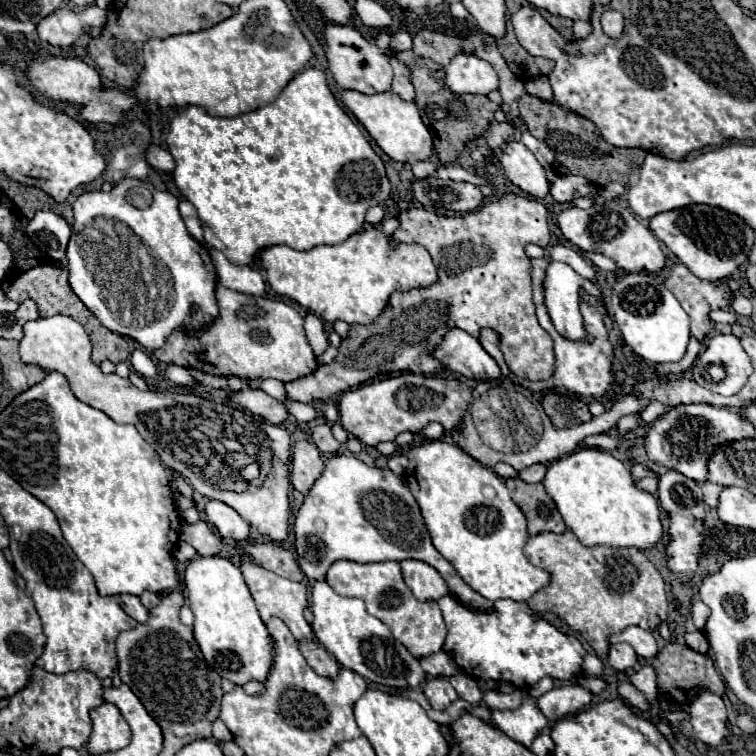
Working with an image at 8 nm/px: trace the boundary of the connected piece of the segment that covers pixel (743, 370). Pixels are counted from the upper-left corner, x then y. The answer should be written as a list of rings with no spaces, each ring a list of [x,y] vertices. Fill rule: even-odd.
[[[716,334],[714,338],[710,338],[692,366],[692,378],[700,386],[722,396],[732,396],[740,392],[750,374],[752,374],[750,358],[744,352],[740,340],[732,334]],[[710,364],[720,364],[726,370],[724,380],[714,382],[710,378],[708,374]]]

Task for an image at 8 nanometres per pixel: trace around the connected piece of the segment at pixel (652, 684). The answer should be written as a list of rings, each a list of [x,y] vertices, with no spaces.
[[[642,668],[640,672],[634,672],[634,674],[630,676],[630,682],[632,682],[648,700],[654,700],[654,696],[658,694],[656,670],[654,670],[654,668]]]

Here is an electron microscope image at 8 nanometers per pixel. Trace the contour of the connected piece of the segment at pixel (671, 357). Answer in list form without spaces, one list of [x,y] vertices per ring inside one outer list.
[[[636,272],[626,274],[614,282],[612,290],[612,316],[618,324],[624,342],[648,364],[680,362],[686,354],[690,328],[688,314],[682,310],[676,296],[664,286],[658,276]]]

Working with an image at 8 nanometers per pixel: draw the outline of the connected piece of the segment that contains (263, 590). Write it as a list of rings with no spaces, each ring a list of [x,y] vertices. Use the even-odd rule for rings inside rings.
[[[242,554],[242,574],[246,578],[246,584],[250,588],[250,594],[252,594],[254,602],[256,602],[256,606],[260,608],[260,616],[262,616],[264,624],[268,624],[270,616],[274,614],[274,616],[278,616],[290,628],[292,636],[298,642],[300,640],[316,640],[314,632],[310,630],[310,624],[306,622],[306,618],[302,614],[304,608],[306,608],[306,604],[308,604],[308,589],[304,583],[286,580],[286,578],[282,578],[282,576],[270,572],[270,570],[264,570],[264,568],[256,566],[252,560],[248,560],[246,554]]]

